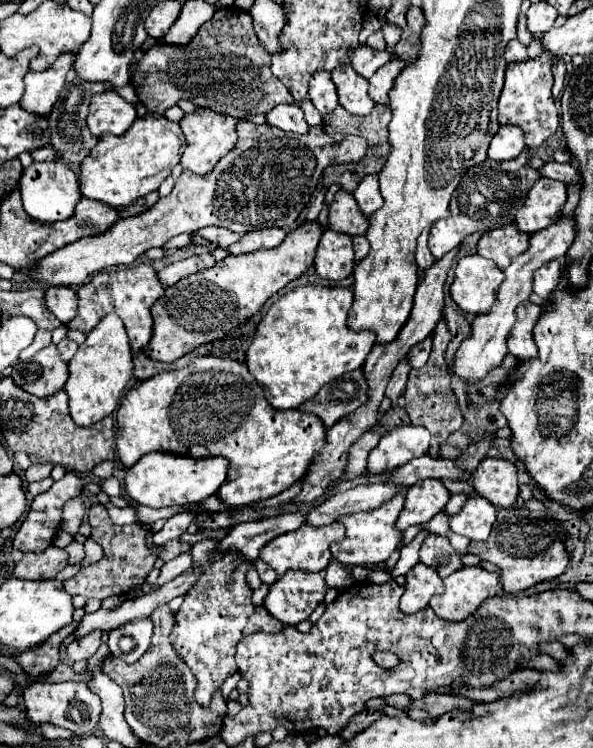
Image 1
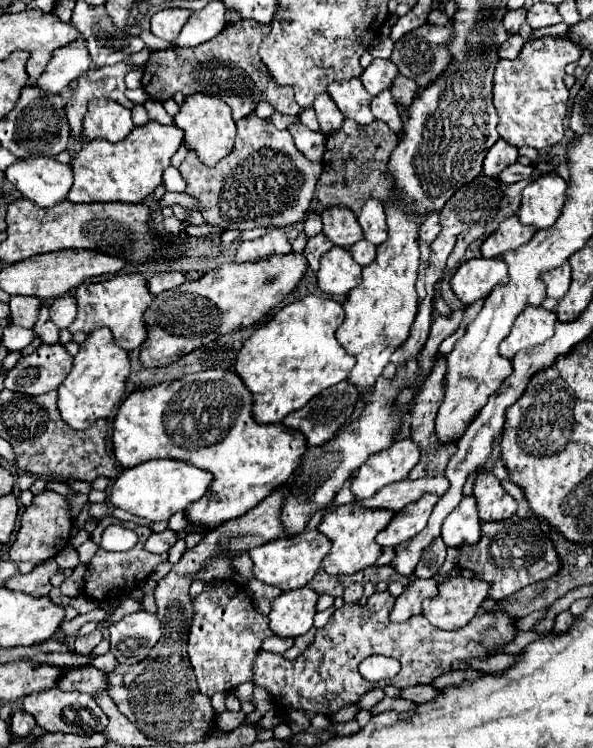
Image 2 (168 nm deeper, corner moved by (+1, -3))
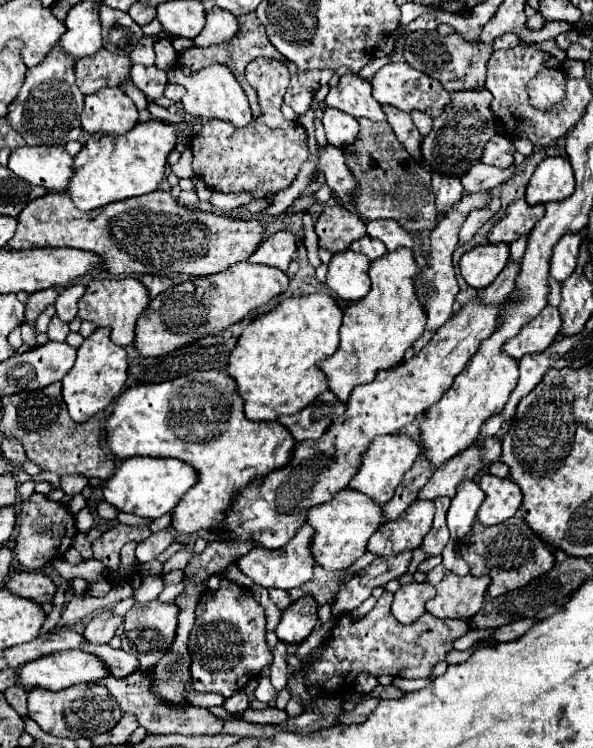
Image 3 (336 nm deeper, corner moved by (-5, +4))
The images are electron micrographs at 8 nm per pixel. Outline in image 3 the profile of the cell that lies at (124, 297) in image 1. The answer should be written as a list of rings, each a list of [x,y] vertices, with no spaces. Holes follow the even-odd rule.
[[[123,277],[123,279],[97,279],[87,285],[85,295],[79,299],[79,317],[85,321],[97,323],[97,327],[109,327],[111,329],[111,341],[127,347],[135,339],[135,321],[141,315],[141,311],[149,305],[149,293],[141,283],[137,283],[135,277]]]

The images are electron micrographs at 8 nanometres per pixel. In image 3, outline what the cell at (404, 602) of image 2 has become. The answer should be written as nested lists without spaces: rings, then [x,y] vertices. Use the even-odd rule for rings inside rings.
[[[413,581],[409,585],[401,585],[401,589],[395,593],[391,613],[401,625],[411,625],[425,613],[425,601],[433,599],[433,595],[435,587],[429,583]]]

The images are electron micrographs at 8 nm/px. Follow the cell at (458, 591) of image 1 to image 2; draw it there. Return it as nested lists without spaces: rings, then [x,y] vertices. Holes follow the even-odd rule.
[[[455,576],[439,584],[439,594],[423,602],[423,616],[443,630],[455,630],[465,626],[481,608],[481,602],[489,596],[489,584],[479,578]]]

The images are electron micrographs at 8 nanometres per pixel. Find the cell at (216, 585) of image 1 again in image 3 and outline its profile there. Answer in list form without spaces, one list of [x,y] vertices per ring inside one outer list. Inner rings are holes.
[[[221,581],[217,591],[207,591],[201,595],[199,605],[195,609],[195,627],[189,635],[187,647],[191,655],[191,681],[193,689],[199,693],[219,693],[223,697],[231,697],[235,691],[241,691],[249,679],[259,677],[261,669],[273,659],[267,643],[265,643],[265,611],[263,607],[251,597],[251,591],[239,587],[231,581]]]

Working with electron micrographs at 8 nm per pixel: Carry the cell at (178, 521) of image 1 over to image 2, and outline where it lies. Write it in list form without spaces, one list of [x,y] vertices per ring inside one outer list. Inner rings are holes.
[[[165,530],[165,532],[153,532],[151,538],[145,542],[145,546],[147,546],[149,552],[163,554],[163,552],[167,552],[175,542],[177,542],[177,532]]]

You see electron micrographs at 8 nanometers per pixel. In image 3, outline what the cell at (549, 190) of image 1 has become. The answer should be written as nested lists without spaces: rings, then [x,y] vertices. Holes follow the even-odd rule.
[[[547,157],[541,161],[527,185],[527,203],[549,203],[567,199],[575,189],[573,167],[565,157]]]

